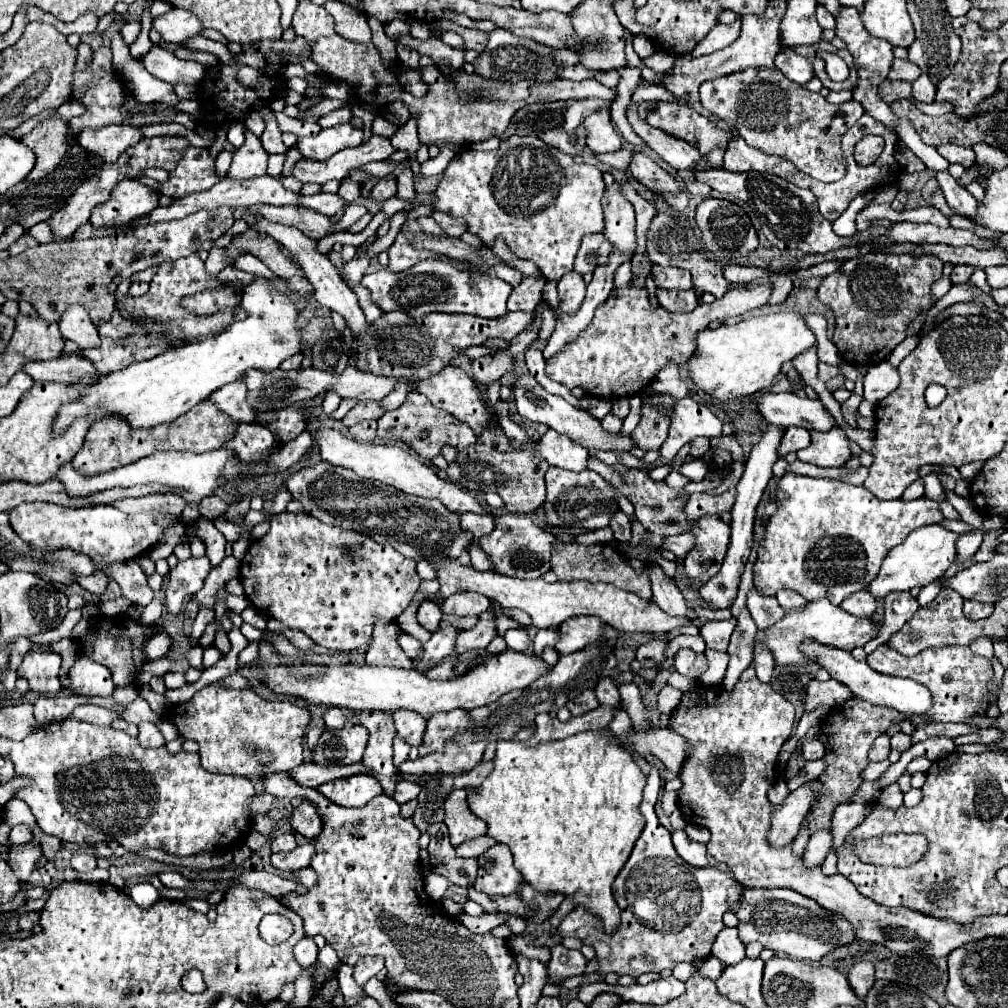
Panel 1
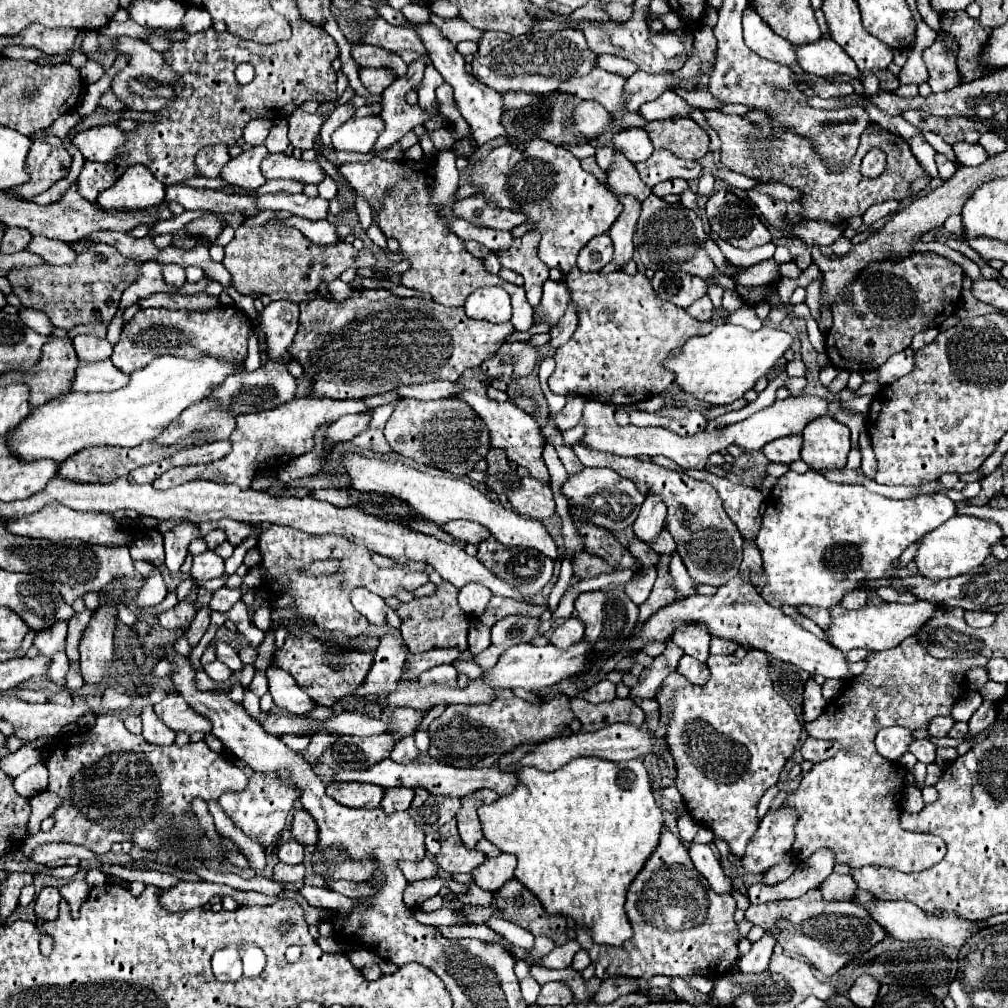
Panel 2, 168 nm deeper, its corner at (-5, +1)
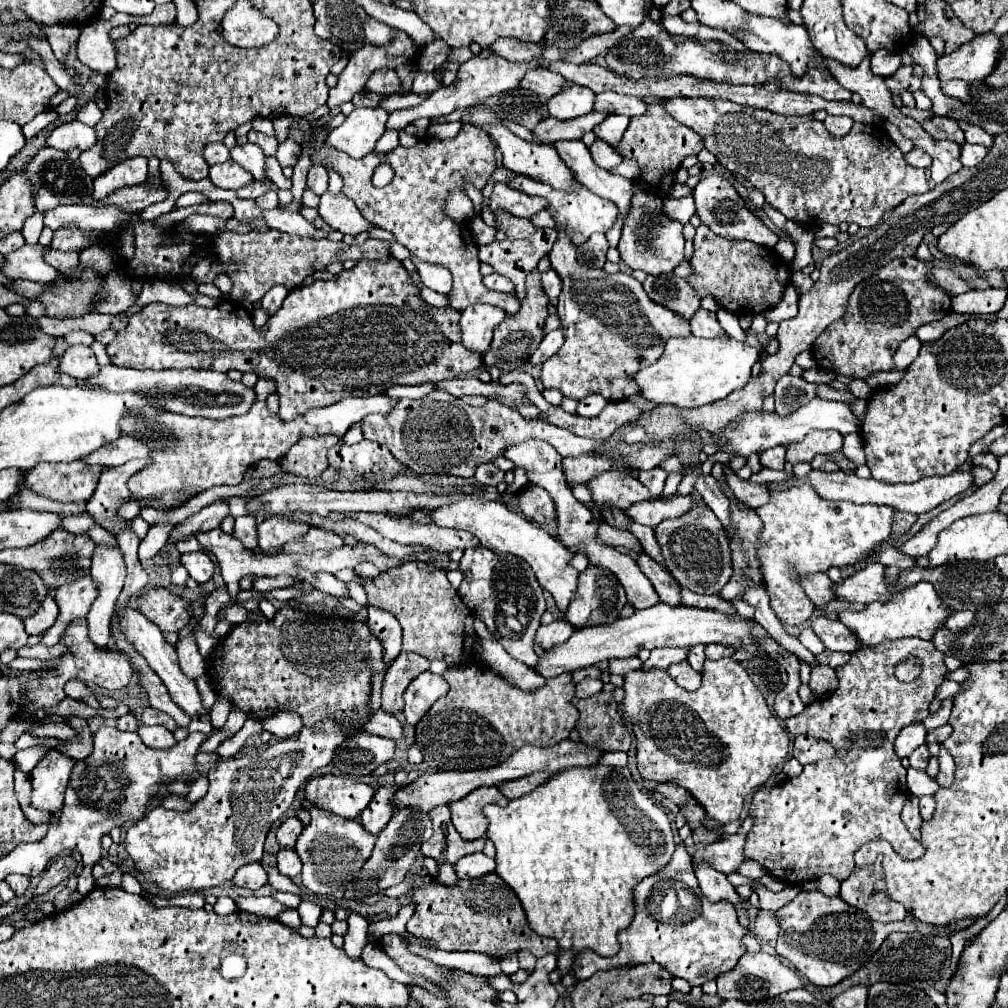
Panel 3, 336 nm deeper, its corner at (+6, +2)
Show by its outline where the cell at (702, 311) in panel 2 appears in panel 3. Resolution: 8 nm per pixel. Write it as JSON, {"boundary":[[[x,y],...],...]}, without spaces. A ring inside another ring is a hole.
{"boundary":[[[703,308],[691,318],[691,334],[701,338],[727,338],[727,332],[719,326],[715,312]]]}

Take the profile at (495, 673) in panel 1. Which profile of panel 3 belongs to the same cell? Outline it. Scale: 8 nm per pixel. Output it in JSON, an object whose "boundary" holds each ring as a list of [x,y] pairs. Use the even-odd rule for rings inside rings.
{"boundary":[[[661,602],[657,606],[637,610],[629,618],[619,618],[607,626],[587,626],[577,630],[565,644],[555,646],[553,650],[545,652],[545,656],[541,656],[539,674],[545,678],[555,678],[563,672],[575,672],[577,668],[593,666],[601,660],[637,656],[641,648],[653,650],[661,646],[695,646],[695,644],[703,644],[703,646],[723,644],[723,646],[735,646],[737,650],[755,644],[759,648],[759,656],[765,654],[759,642],[751,636],[751,624],[747,620],[739,620],[733,616],[719,614],[715,610],[701,610],[691,606],[673,608]]]}

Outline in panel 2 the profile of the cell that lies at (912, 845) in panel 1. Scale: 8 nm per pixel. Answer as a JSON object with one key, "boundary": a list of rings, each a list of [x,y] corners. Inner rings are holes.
{"boundary":[[[914,637],[904,639],[894,649],[868,653],[868,667],[862,677],[850,681],[840,691],[840,695],[828,703],[826,711],[818,719],[806,723],[806,731],[810,737],[836,741],[842,745],[842,749],[834,757],[816,763],[802,777],[798,791],[790,793],[790,797],[784,801],[784,805],[794,807],[800,815],[794,841],[794,853],[800,861],[808,859],[816,849],[828,847],[836,853],[836,863],[848,863],[850,867],[878,865],[894,867],[904,873],[918,873],[940,863],[940,859],[946,855],[946,843],[940,837],[932,833],[918,835],[900,827],[898,815],[904,789],[904,771],[898,771],[898,763],[886,761],[878,755],[874,747],[874,737],[882,727],[900,725],[906,729],[926,729],[934,717],[950,715],[954,703],[968,691],[968,681],[964,681],[966,671],[972,667],[986,667],[986,663],[988,659],[984,655],[974,655],[970,659],[936,659],[926,649],[922,649]]]}

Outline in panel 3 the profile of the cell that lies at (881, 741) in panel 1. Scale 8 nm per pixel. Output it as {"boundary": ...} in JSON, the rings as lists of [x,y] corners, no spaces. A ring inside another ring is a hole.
{"boundary":[[[921,722],[905,726],[899,732],[897,740],[895,740],[895,752],[899,754],[899,758],[909,756],[915,748],[919,748],[921,744],[925,744],[925,734],[927,734],[927,730],[925,730],[925,726]]]}

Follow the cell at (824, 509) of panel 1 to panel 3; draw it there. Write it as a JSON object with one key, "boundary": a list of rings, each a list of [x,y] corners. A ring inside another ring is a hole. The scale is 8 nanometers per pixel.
{"boundary":[[[803,484],[783,492],[771,492],[769,504],[757,508],[757,514],[763,520],[759,542],[765,544],[757,556],[761,560],[771,608],[783,624],[801,626],[811,618],[815,604],[803,592],[797,574],[825,572],[831,566],[843,568],[863,562],[875,544],[891,536],[895,510],[891,506],[853,504],[845,500],[829,502],[819,498],[811,486]]]}

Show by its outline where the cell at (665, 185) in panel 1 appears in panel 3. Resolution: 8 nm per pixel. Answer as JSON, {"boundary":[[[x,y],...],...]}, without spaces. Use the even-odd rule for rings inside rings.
{"boundary":[[[611,114],[611,118],[605,118],[599,126],[595,126],[595,136],[605,140],[607,144],[611,144],[613,148],[619,144],[623,132],[627,130],[629,126],[629,118],[627,116],[617,116],[617,114]]]}

